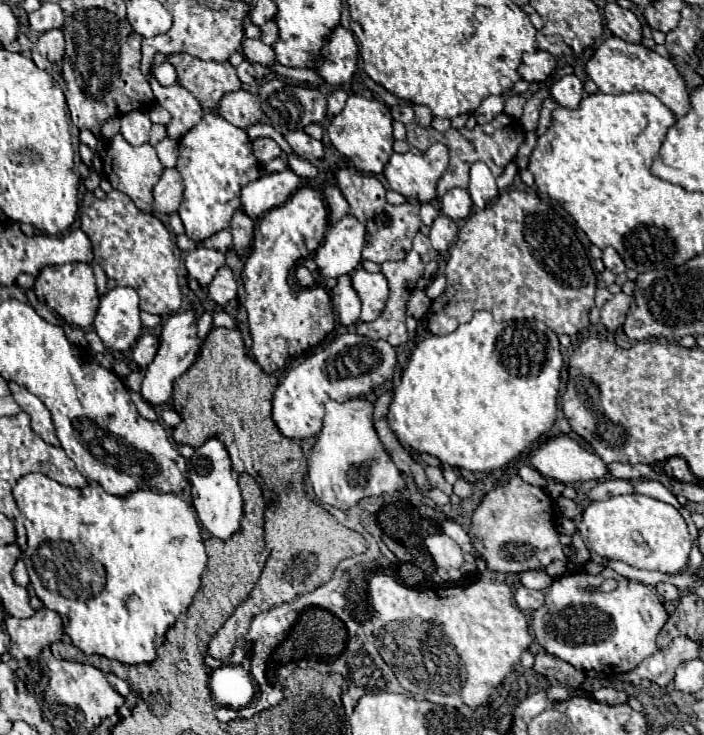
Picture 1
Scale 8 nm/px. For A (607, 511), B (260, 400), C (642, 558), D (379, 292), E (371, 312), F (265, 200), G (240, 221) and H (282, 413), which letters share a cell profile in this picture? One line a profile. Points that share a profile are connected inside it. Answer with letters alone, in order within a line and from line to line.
A C
B
D E
F
G
H

